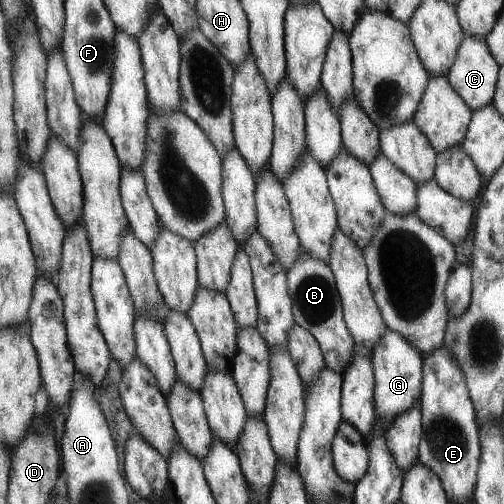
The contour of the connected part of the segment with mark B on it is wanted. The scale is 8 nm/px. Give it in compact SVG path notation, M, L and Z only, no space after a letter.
M300 248L299 256L286 272L286 285L287 294L292 300L294 323L305 328L315 338L324 360L324 367L337 374L343 374L347 362L353 356L353 343L343 322L339 294L328 264L313 258Z

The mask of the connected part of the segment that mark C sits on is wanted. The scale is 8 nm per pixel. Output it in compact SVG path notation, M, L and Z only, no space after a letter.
M463 35L461 44L457 48L455 62L451 64L446 77L451 88L461 97L461 100L465 102L465 106L471 112L487 106L492 101L497 75L498 64L495 62L493 56L491 56L484 38Z

